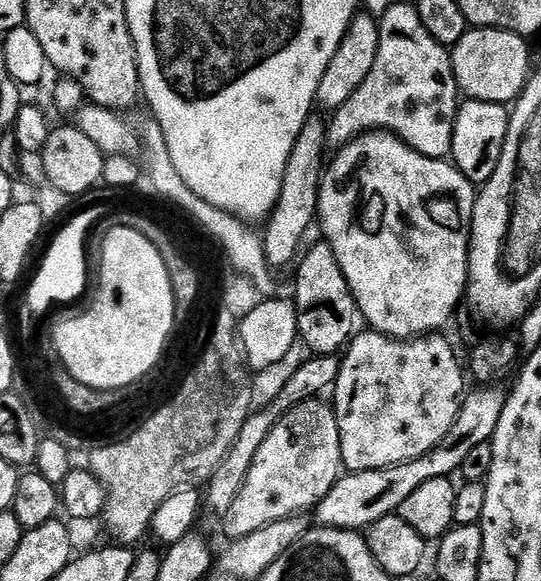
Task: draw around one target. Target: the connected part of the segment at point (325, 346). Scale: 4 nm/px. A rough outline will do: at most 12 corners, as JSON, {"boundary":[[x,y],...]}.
{"boundary":[[327,242],[303,253],[294,303],[302,344],[343,353],[360,307]]}

